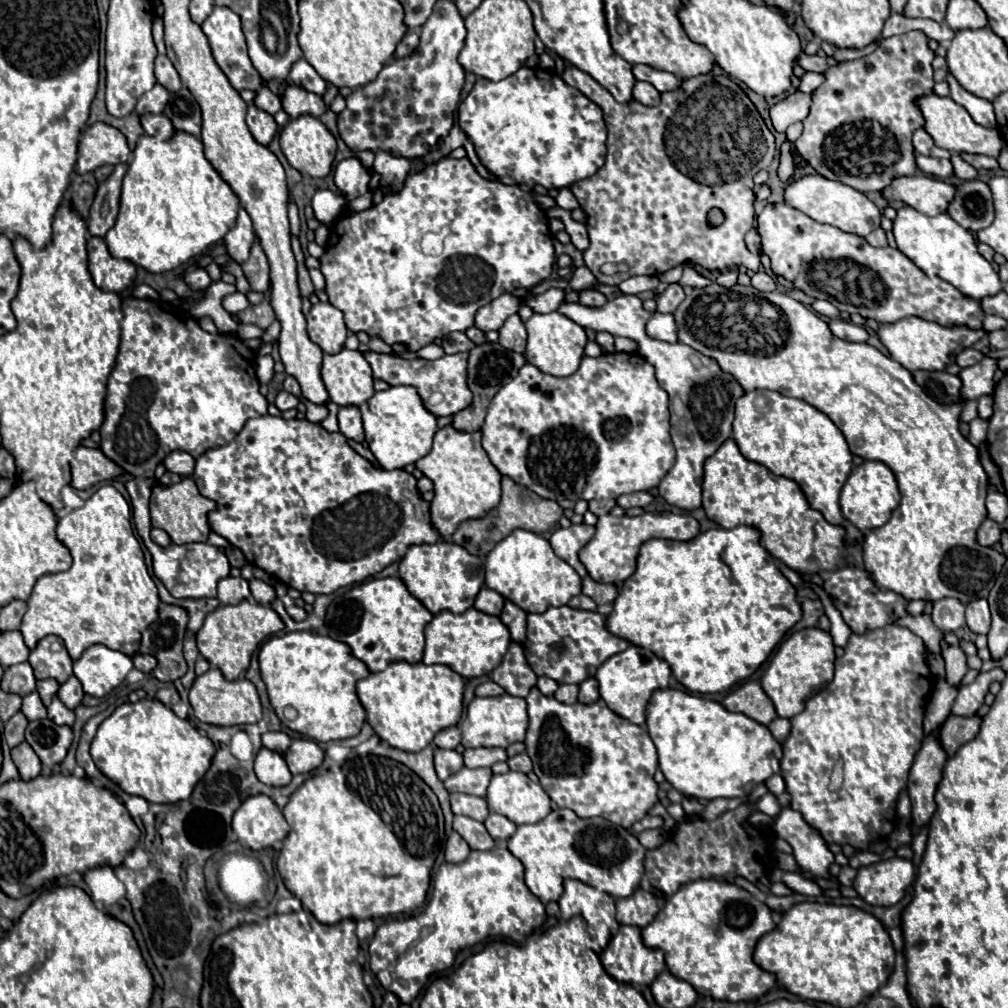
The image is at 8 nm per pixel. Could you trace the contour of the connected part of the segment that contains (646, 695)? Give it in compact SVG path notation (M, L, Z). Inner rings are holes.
M630 645L626 651L612 655L596 671L596 679L600 685L598 687L600 697L608 703L608 707L612 711L616 711L618 715L622 715L624 719L628 719L630 723L636 723L636 725L646 723L646 705L648 705L650 697L656 689L668 687L670 675L672 675L672 671L664 659L656 657L652 651L638 647L638 645Z

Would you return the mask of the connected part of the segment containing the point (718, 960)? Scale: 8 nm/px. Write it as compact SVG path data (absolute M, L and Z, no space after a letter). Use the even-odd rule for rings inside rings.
M696 879L684 883L672 897L666 899L666 905L658 911L652 923L642 929L642 939L646 947L662 949L666 955L666 965L672 971L672 975L692 983L692 987L698 993L726 1001L754 1001L760 995L764 995L776 981L774 973L764 971L752 959L758 939L774 929L776 923L772 919L772 909L766 903L758 901L746 889L716 879Z

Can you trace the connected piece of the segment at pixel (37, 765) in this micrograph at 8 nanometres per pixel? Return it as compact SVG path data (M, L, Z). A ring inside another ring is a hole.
M22 741L20 745L16 745L12 749L12 759L14 759L22 779L34 779L42 771L42 763L40 763L38 755L26 741Z

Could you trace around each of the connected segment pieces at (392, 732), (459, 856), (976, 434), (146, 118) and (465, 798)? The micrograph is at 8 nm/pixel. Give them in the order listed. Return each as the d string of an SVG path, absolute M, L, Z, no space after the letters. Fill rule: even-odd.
M392 661L386 669L360 679L356 693L376 735L396 749L416 753L432 743L440 729L458 723L462 715L464 679L448 665Z
M456 831L450 833L448 843L446 843L446 861L448 863L460 863L468 857L468 853L470 853L468 843Z
M977 417L969 423L969 441L979 447L986 441L988 422Z
M144 113L144 115L140 115L140 125L142 125L144 133L148 133L148 135L160 135L162 139L170 139L172 133L174 133L174 127L172 127L170 119L164 117L164 115Z
M452 793L450 805L452 805L454 815L466 815L476 821L484 821L490 813L486 799L476 797L476 795L468 795L468 793Z

